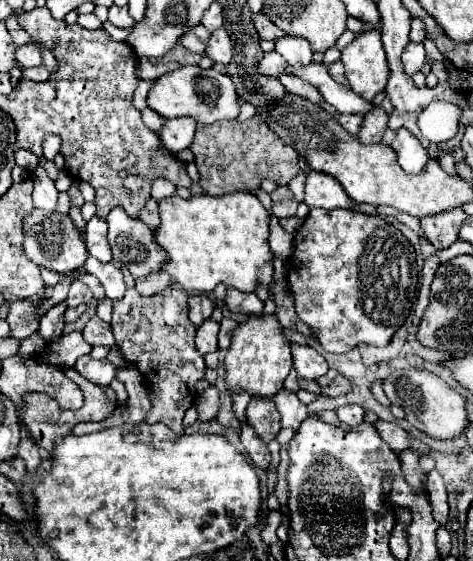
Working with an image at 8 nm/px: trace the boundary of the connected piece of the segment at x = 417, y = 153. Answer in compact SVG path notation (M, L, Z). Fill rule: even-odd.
M397 130L397 136L393 140L393 150L397 152L399 166L409 174L421 174L431 160L427 148L419 144L419 140L409 130Z

